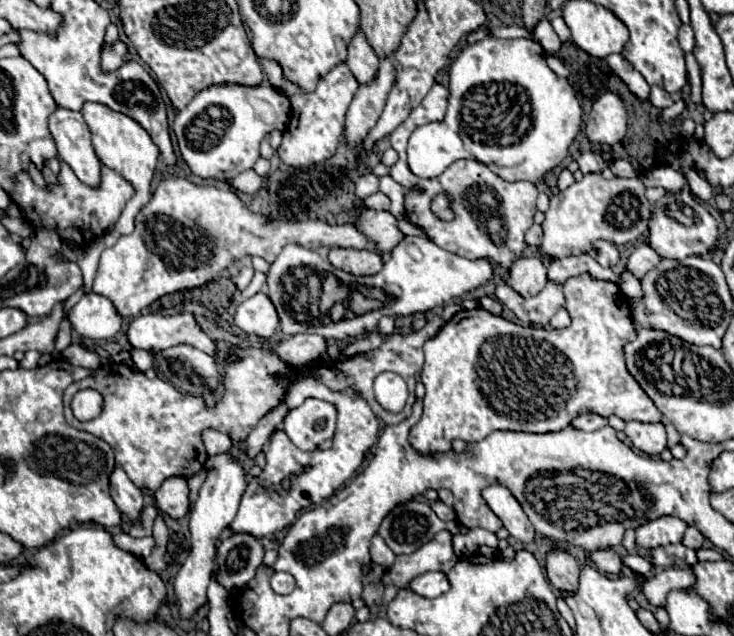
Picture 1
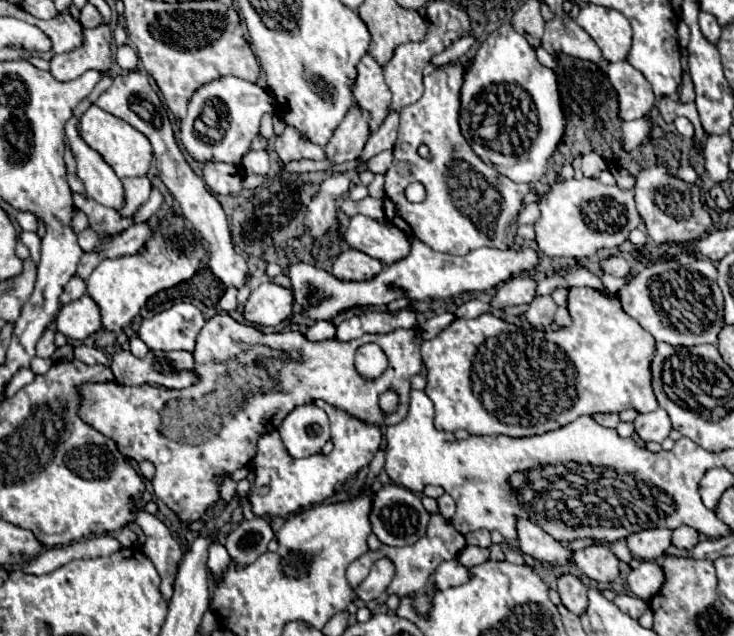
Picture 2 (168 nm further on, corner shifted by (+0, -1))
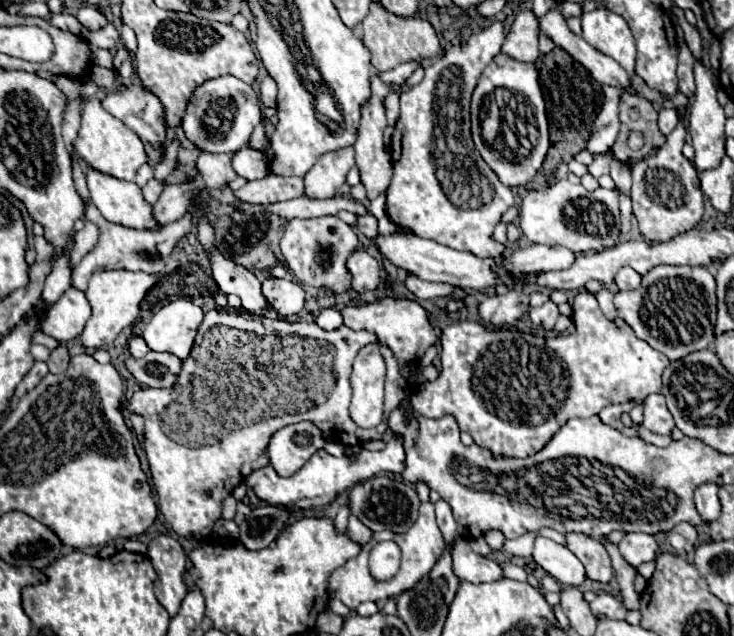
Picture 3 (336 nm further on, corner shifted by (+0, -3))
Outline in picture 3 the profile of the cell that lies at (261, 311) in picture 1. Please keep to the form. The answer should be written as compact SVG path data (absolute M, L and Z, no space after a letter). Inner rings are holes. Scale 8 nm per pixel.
M269 276L263 282L263 296L271 304L271 308L275 312L279 312L281 316L299 314L299 310L303 308L303 302L305 302L305 292L303 292L301 284L283 280L283 278L273 278L273 276Z

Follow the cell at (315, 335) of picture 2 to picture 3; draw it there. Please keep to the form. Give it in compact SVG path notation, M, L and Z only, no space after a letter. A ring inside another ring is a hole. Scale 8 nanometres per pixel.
M327 308L327 310L321 310L321 314L317 316L317 324L323 328L323 330L335 330L343 324L343 318L339 314L339 310L335 308Z

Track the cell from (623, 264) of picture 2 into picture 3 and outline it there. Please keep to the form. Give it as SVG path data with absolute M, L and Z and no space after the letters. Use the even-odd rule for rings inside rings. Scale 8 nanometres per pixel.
M621 268L615 284L619 286L619 290L635 290L641 284L641 274L637 274L633 268Z

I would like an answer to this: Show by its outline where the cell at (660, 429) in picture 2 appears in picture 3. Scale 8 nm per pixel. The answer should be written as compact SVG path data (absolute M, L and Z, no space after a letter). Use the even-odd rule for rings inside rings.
M649 394L643 400L645 406L645 418L643 418L643 426L649 428L655 434L671 434L671 430L675 428L673 416L667 410L665 404L665 396L663 394Z

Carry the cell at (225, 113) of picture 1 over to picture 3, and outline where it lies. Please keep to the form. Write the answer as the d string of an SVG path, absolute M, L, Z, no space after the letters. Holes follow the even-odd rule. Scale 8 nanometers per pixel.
M221 76L203 82L191 96L187 104L187 112L183 116L183 130L187 138L199 148L207 152L225 152L233 154L243 148L255 124L261 122L261 108L257 92L243 80L235 76Z

